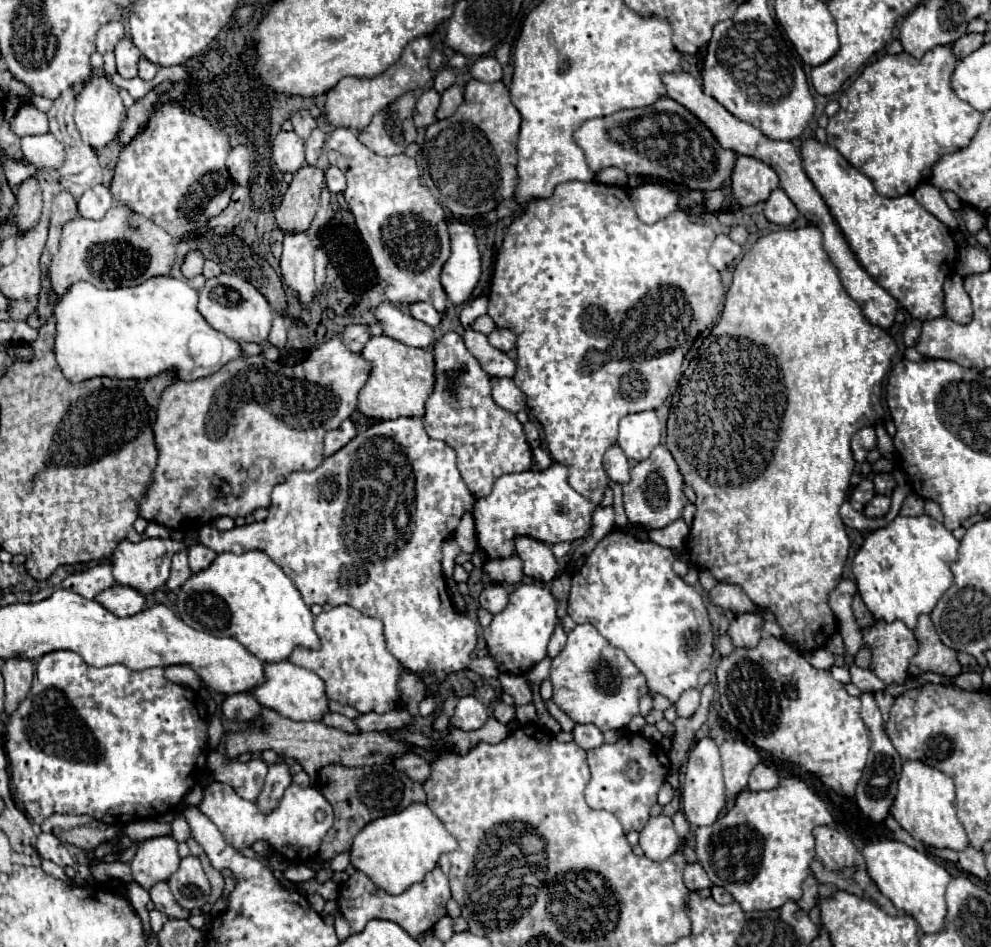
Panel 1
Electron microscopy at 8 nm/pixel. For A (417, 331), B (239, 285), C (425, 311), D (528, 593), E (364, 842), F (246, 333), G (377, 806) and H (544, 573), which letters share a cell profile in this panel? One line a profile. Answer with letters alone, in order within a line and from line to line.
A
B F
C
D
E
G
H

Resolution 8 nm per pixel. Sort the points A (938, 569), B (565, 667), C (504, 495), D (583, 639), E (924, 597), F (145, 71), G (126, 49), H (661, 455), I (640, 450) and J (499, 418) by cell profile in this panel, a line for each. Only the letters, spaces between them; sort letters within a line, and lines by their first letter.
A E
B D
C
F
G
H
I
J

